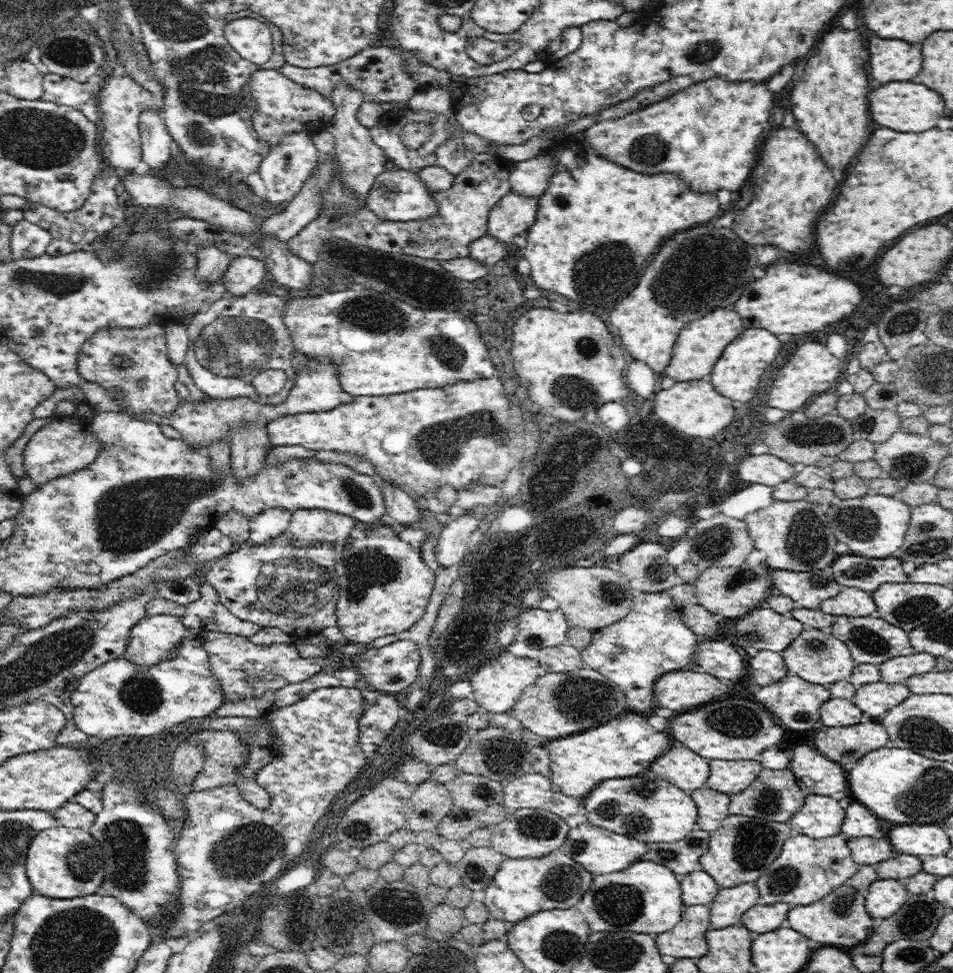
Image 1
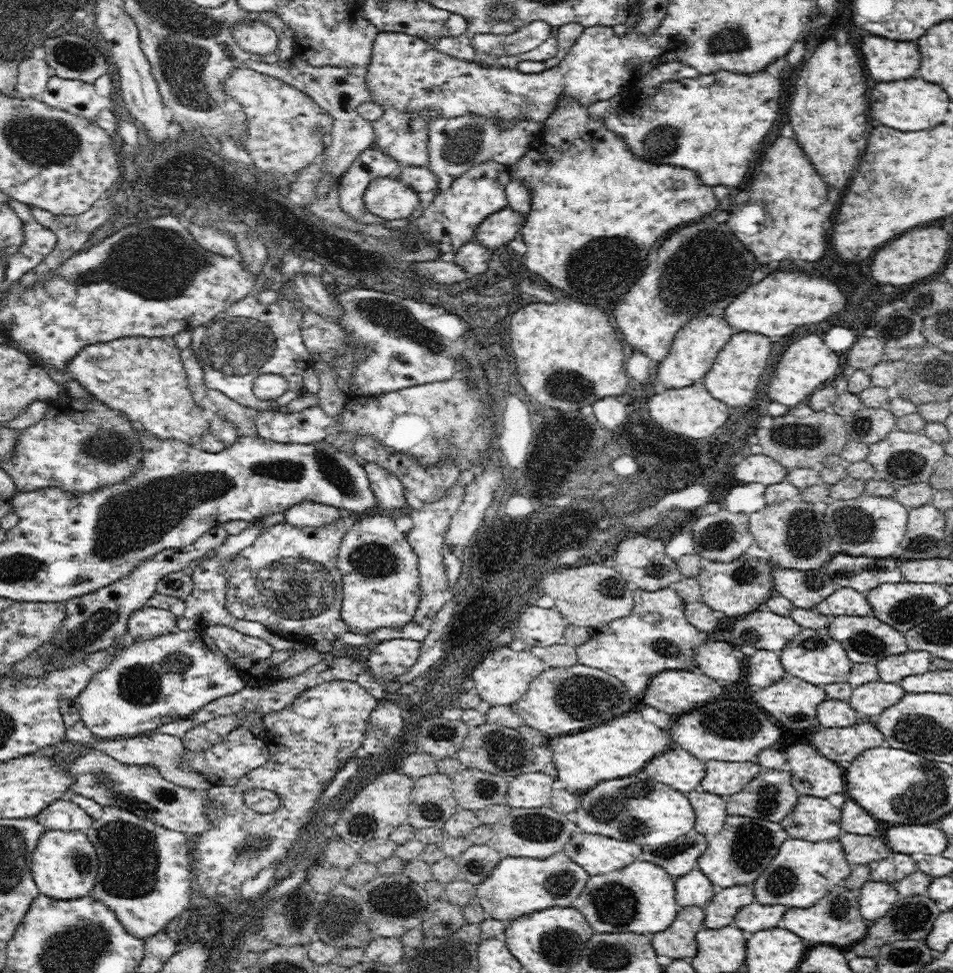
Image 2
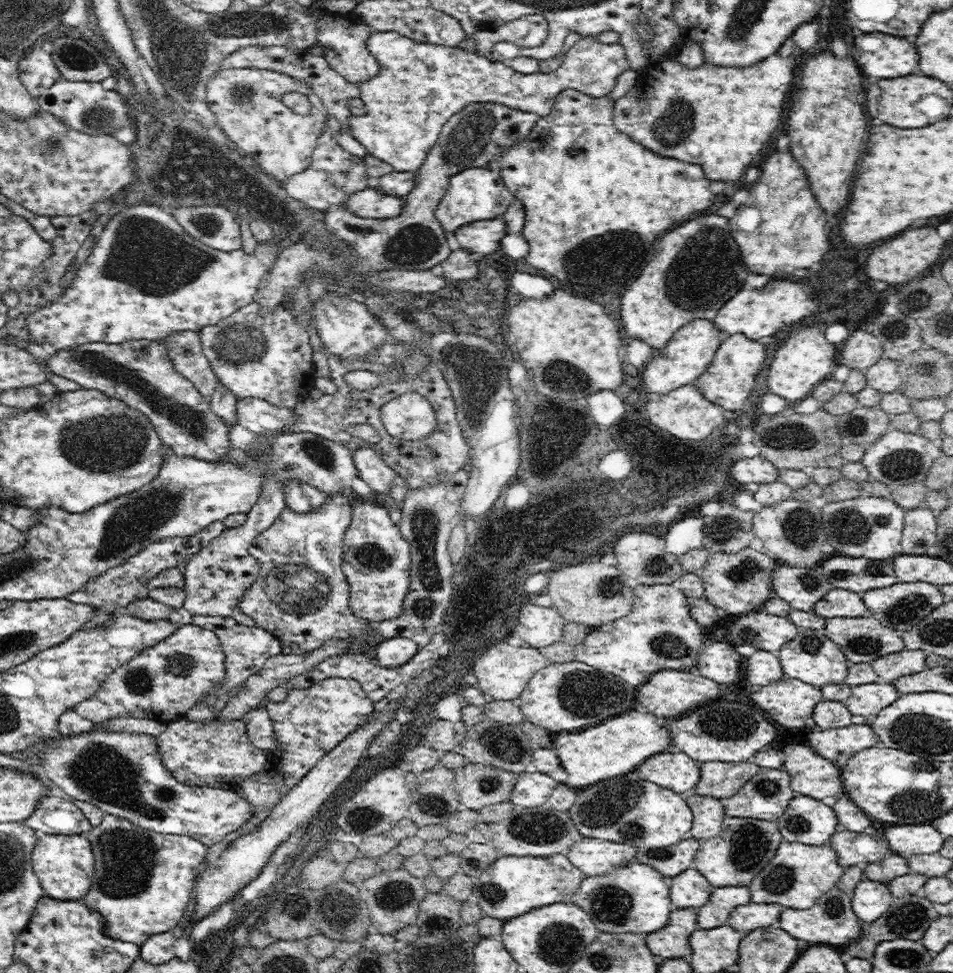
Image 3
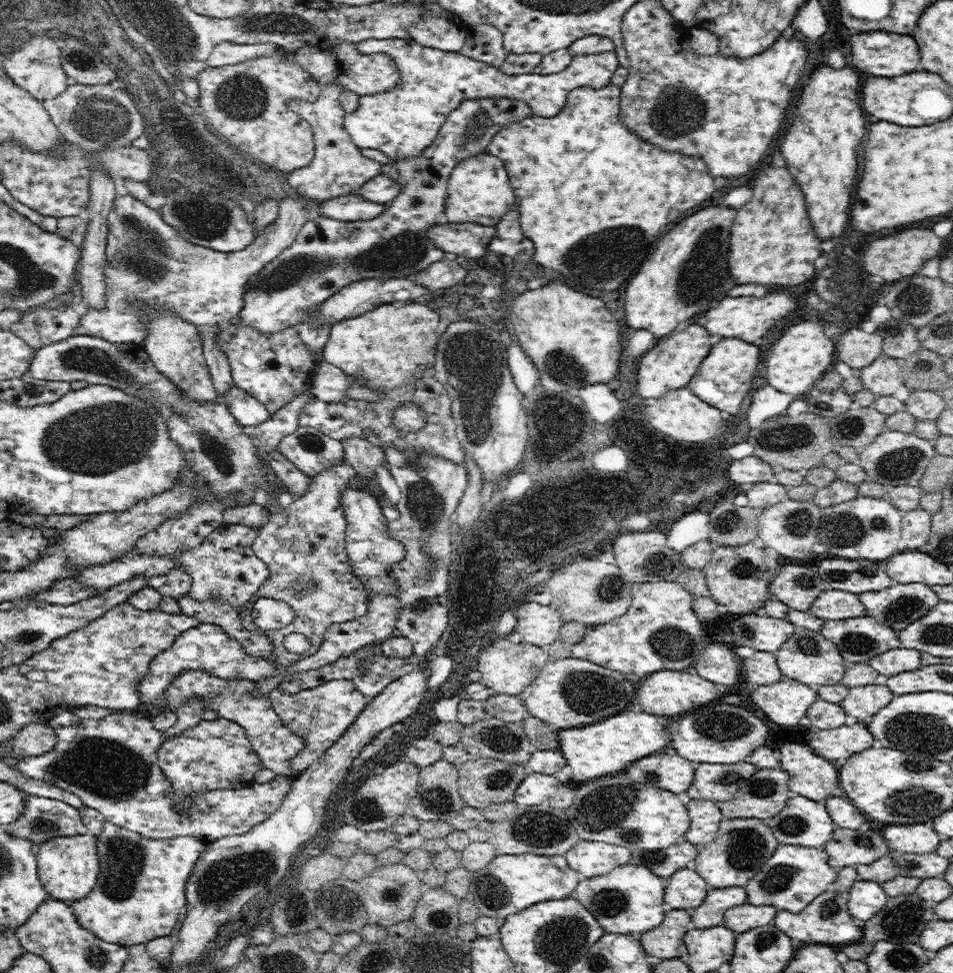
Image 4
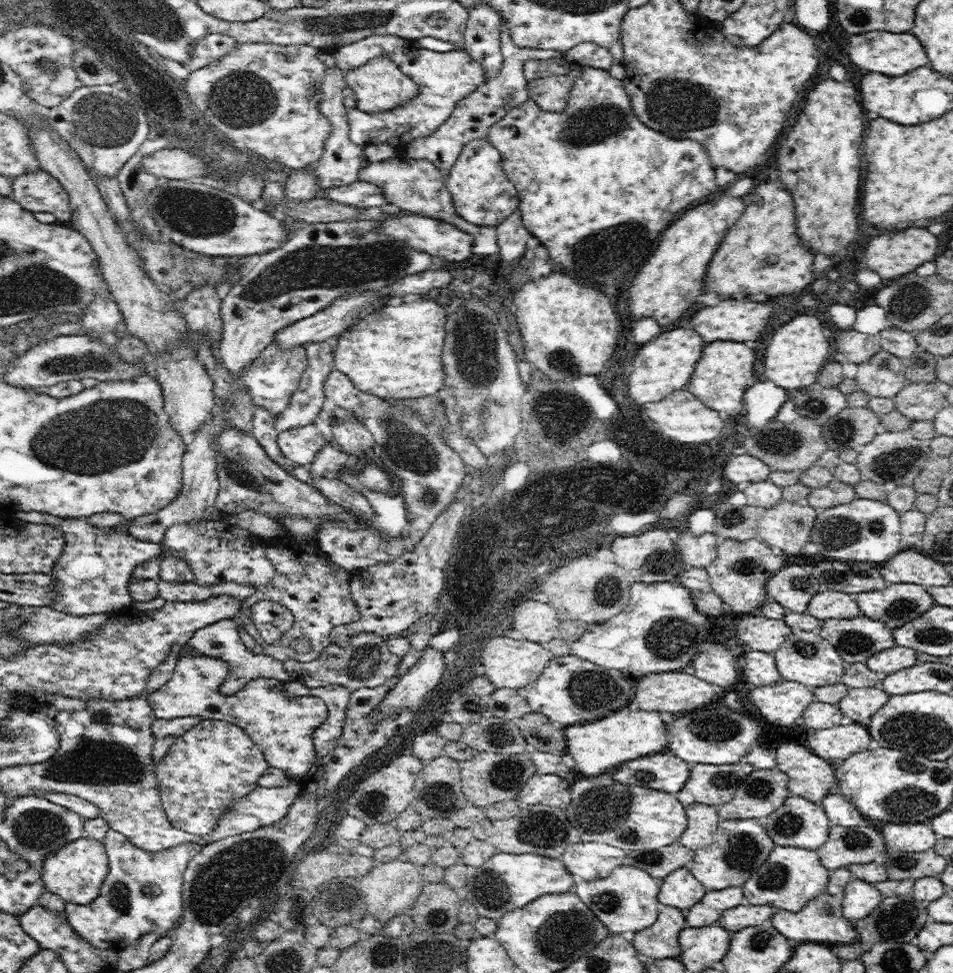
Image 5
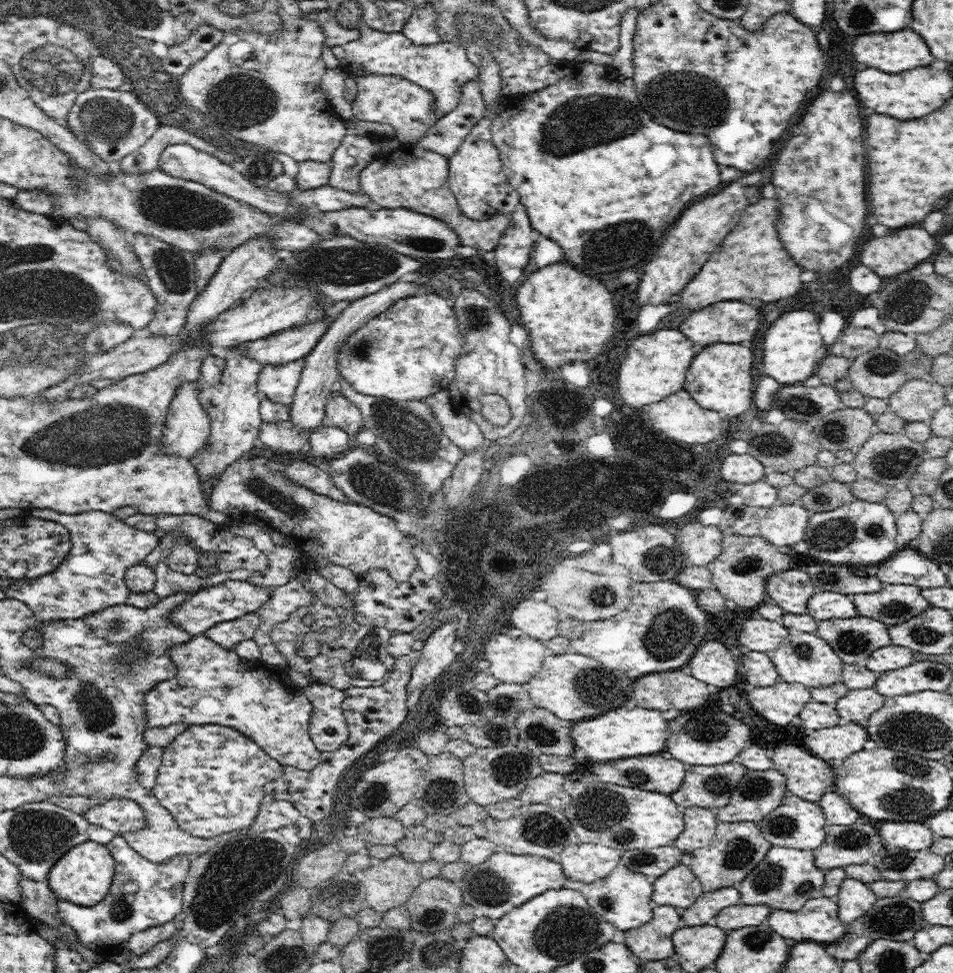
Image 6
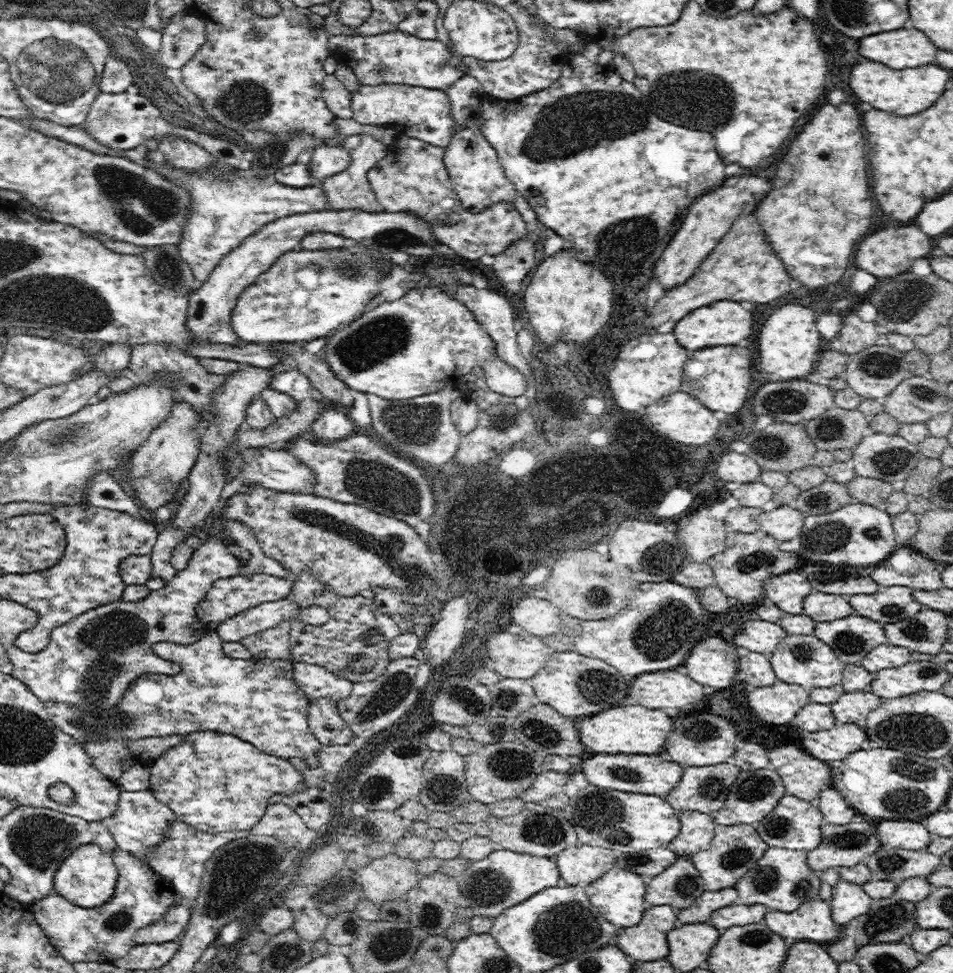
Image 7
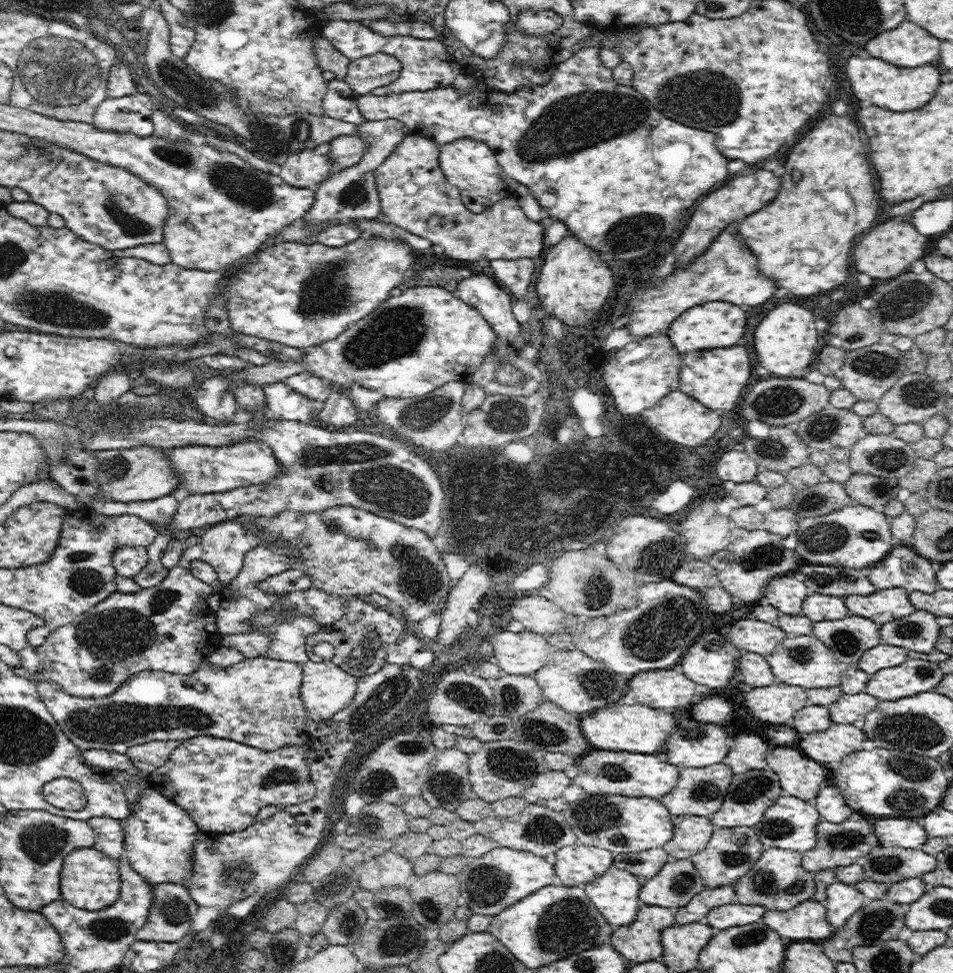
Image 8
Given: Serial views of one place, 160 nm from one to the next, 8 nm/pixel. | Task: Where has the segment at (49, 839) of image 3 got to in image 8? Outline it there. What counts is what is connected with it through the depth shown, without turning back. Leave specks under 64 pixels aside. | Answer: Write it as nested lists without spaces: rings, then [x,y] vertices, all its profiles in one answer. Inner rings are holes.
[[[80,848],[72,852],[62,864],[60,872],[61,898],[76,908],[98,911],[112,906],[121,892],[119,860],[91,848]]]

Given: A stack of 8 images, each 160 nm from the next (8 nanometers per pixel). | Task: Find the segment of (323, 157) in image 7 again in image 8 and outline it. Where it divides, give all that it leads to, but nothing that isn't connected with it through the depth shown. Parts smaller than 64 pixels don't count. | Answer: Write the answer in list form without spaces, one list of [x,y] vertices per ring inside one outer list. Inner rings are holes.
[[[358,132],[352,133],[350,136],[336,137],[330,141],[330,144],[330,151],[326,155],[332,161],[332,167],[336,171],[358,164],[369,148],[366,139],[362,139]]]

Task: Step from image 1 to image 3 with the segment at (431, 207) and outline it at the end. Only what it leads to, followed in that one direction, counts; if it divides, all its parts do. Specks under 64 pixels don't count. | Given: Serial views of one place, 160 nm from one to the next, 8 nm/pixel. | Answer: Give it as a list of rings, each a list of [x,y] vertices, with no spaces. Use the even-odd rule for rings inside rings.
[[[375,185],[349,193],[344,203],[356,216],[371,219],[393,219],[404,208],[402,197],[384,194]]]

